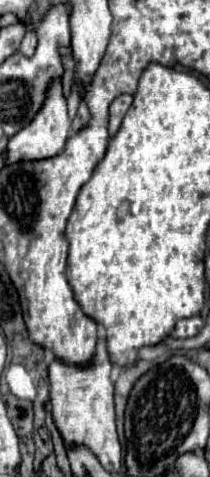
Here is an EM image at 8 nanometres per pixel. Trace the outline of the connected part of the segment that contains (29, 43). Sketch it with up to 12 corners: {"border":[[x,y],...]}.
{"border":[[27,31],[21,41],[23,55],[31,57],[37,47],[37,33]]}

